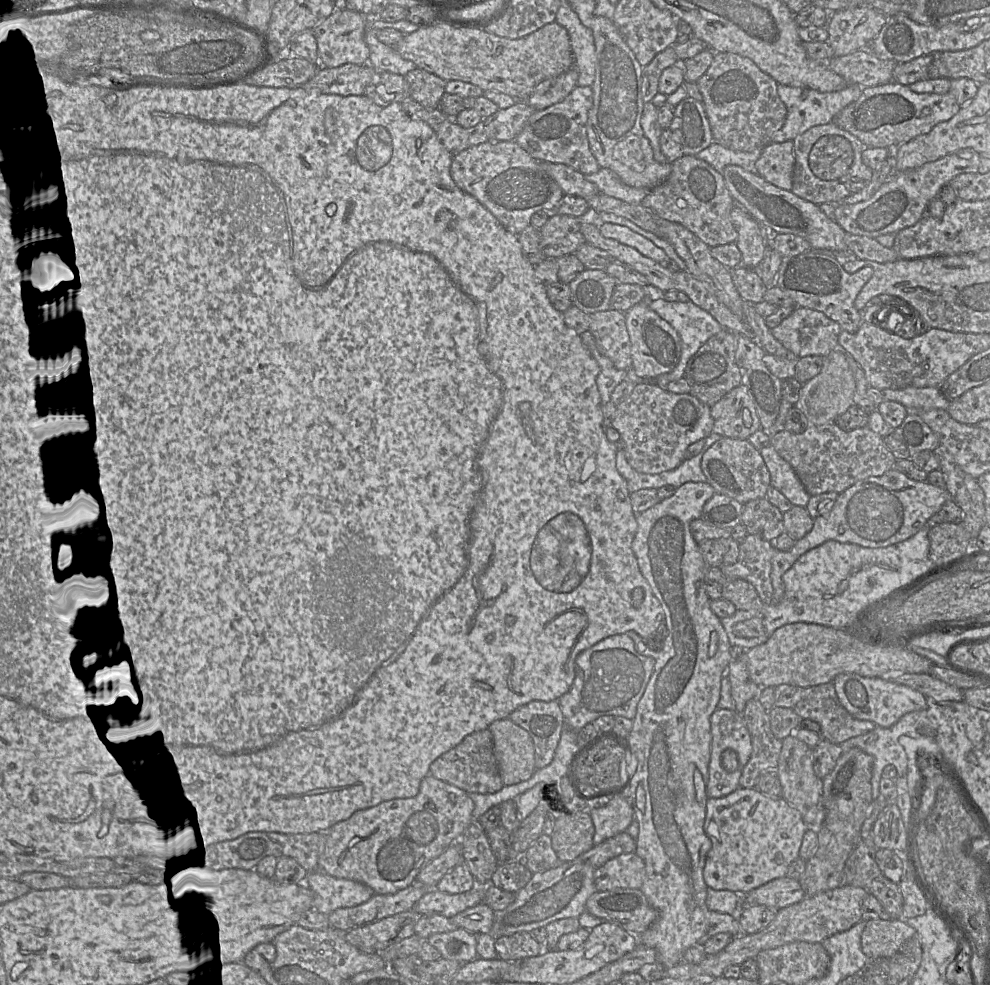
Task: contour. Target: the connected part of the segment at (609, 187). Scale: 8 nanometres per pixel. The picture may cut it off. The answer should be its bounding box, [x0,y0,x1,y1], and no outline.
[585,167,651,204]

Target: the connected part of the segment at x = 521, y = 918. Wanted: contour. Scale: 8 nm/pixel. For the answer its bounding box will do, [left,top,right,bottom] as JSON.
[490,861,596,939]

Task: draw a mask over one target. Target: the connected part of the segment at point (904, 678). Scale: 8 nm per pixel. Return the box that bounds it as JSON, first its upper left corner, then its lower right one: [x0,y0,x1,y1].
[891,673,964,702]

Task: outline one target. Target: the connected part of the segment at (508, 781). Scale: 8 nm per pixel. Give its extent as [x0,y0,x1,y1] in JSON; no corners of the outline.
[488,718,536,786]

